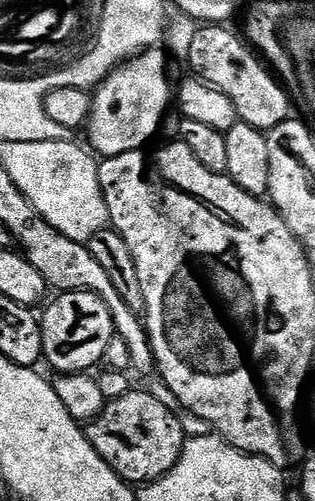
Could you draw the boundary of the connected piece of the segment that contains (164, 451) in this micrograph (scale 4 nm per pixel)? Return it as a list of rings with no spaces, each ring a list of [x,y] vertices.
[[[131,389],[109,401],[100,415],[85,427],[89,442],[109,466],[128,484],[144,484],[162,478],[179,462],[186,435],[176,414],[148,390]]]

